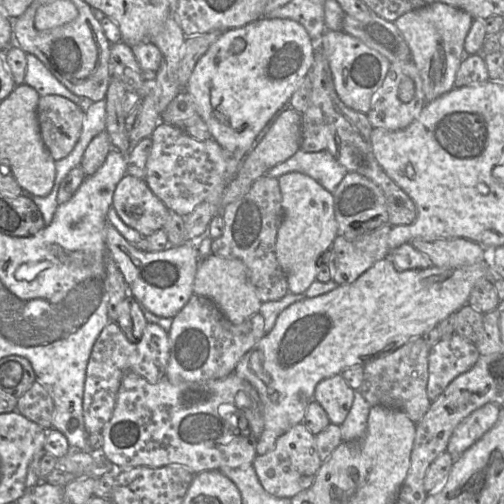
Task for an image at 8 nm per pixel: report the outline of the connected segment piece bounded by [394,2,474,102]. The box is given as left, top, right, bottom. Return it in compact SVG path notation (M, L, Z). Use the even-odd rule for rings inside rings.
M436 2L406 12L394 21L409 47L411 60L419 71L426 102L436 99L455 87L456 72L465 57L464 39L473 19L470 14L461 9Z

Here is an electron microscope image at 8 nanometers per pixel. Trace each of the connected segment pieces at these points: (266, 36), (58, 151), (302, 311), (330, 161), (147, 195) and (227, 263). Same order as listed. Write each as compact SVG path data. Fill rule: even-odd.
M262 17L245 26L223 31L197 61L186 90L193 98L196 110L206 123L212 138L235 159L243 162L255 145L255 139L271 117L289 100L309 74L316 43L306 29L291 19Z
M60 95L40 96L37 118L44 145L59 161L73 150L83 128L85 111Z
M488 254L486 262L481 262L470 266L437 267L433 265L425 269L409 269L404 271L396 270L391 259L389 257L385 257L377 261L354 282L350 284L339 285L336 289L328 293L297 301L282 311L282 313L278 316L273 329L243 356L234 370L234 373L238 377L248 381L255 388L262 403L264 427L257 442L257 455L263 455L269 452L282 434L284 434L293 426L304 421L308 404L312 399L314 399L315 388L320 381L336 374L341 374L347 368L365 365L366 363L378 357L382 357L394 352L396 349L409 342L412 338L422 336L425 332L437 326L450 314L456 313L460 308L467 304L471 290L476 282L482 278L488 278L491 276L491 259L489 259L489 257L490 256Z
M302 149L286 161L272 167L266 174L278 179L289 172L300 172L310 176L332 194L348 173L328 151L305 152Z
M126 174L118 183L112 205L121 220L143 237L164 227L170 210L144 179Z
M210 254L206 258L200 259L193 292L212 300L223 315L235 325L242 324L252 315L258 313L262 305L255 288L248 280L245 265L236 258L224 258Z

